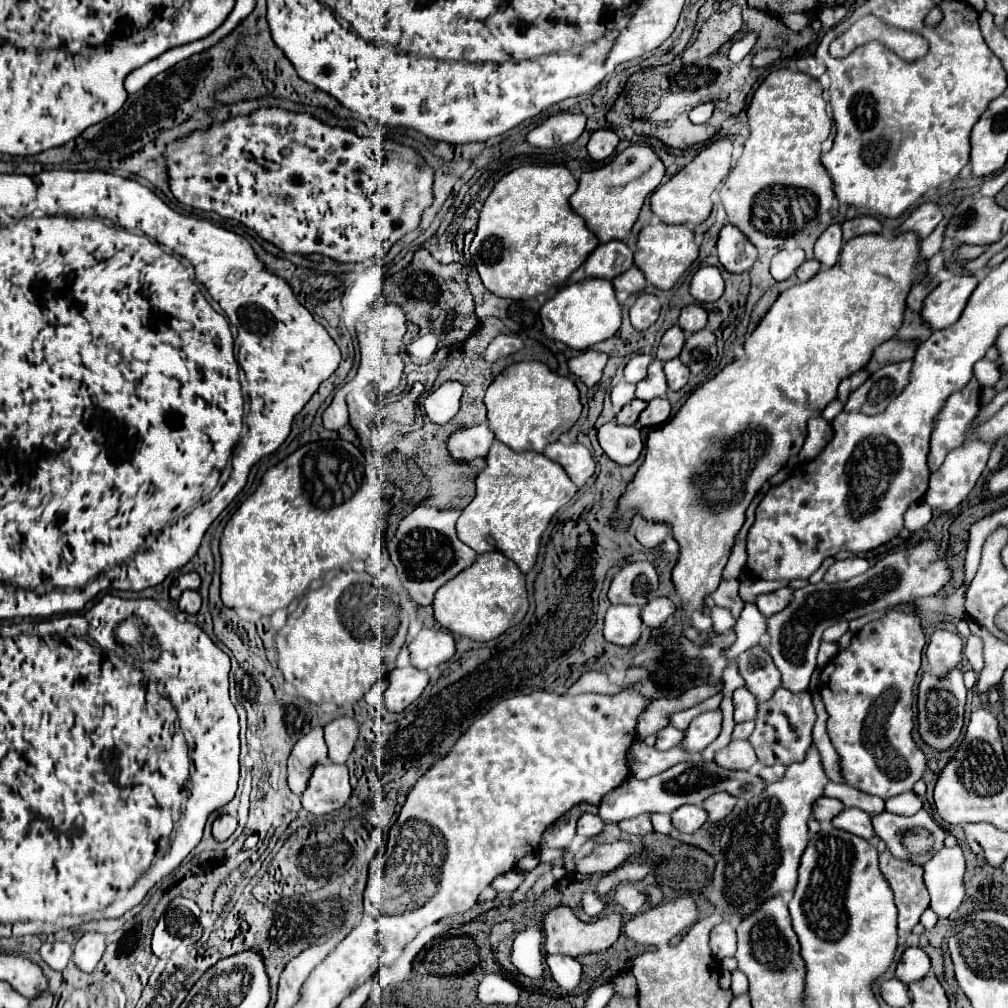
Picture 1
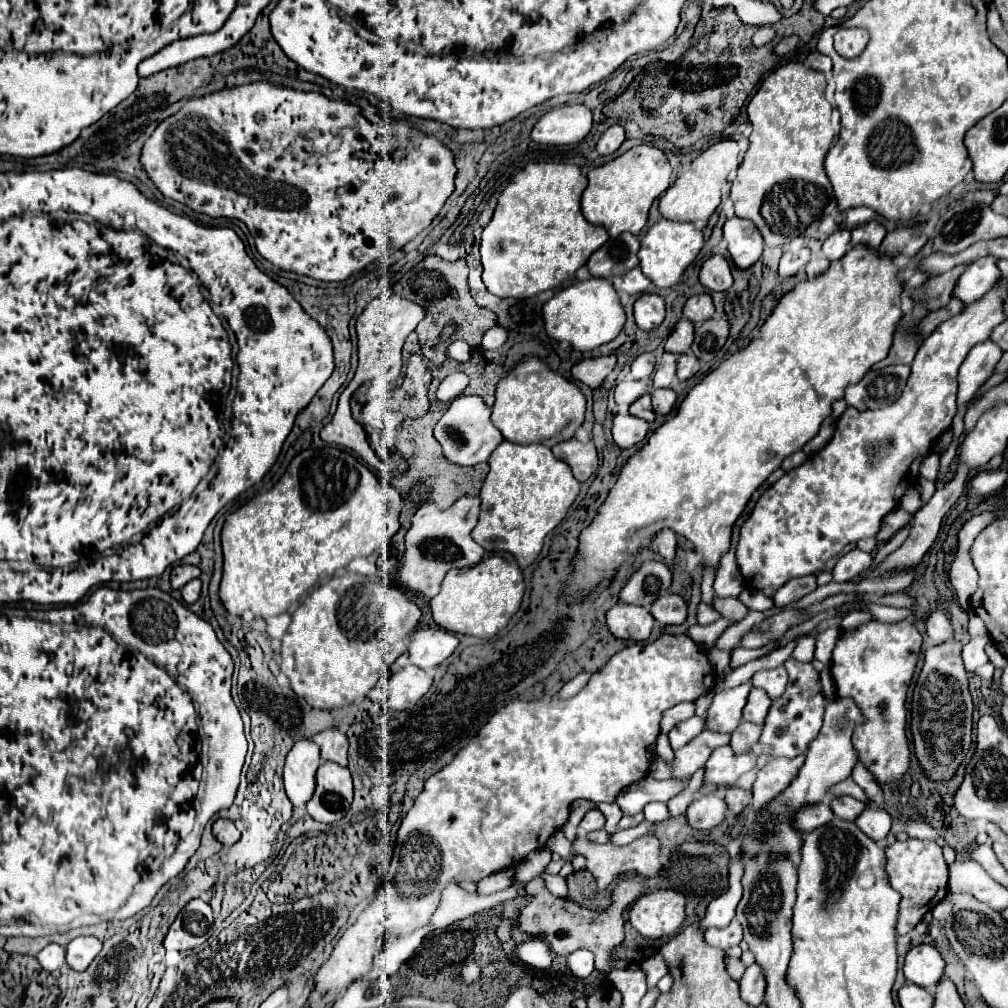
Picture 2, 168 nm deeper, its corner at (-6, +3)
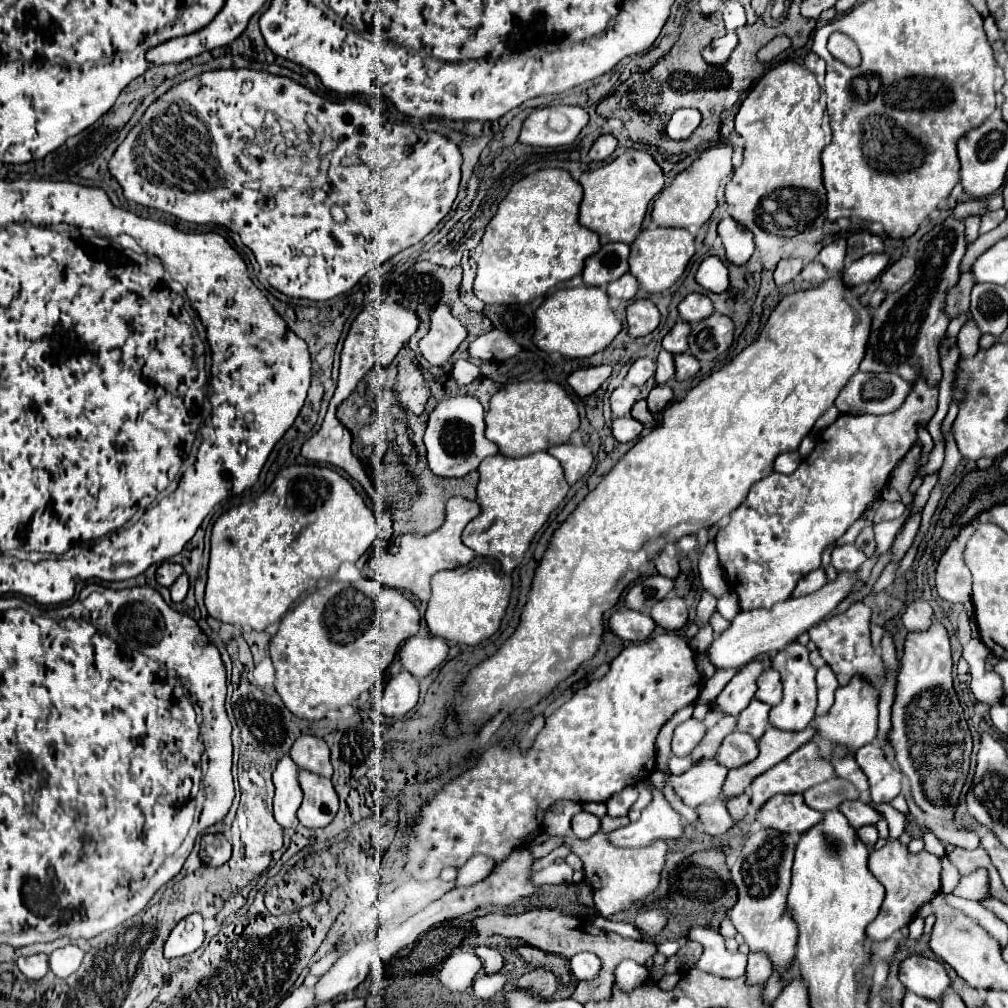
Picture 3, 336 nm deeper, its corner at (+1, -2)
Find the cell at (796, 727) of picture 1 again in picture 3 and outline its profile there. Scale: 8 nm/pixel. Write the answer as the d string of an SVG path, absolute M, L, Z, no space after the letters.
M791 642L789 646L785 646L781 652L775 654L775 658L771 658L773 668L781 674L781 682L783 682L783 702L775 708L771 708L771 726L779 728L779 730L791 730L791 732L799 732L803 728L807 728L807 724L815 718L815 708L817 708L817 684L815 684L815 666L809 660L809 650L807 646L799 644L799 642Z

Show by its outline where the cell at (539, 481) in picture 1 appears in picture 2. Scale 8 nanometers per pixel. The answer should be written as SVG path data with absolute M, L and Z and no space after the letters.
M502 441L490 461L490 471L484 479L484 485L480 489L480 517L476 527L472 529L472 539L482 545L486 551L508 551L516 557L520 569L526 569L528 565L532 565L544 545L544 537L566 517L566 511L570 509L570 505L574 503L574 499L578 497L580 491L580 483L574 479L570 467L556 459L552 455L552 451L544 445L532 443L532 445L518 445L518 443L510 443L510 441Z

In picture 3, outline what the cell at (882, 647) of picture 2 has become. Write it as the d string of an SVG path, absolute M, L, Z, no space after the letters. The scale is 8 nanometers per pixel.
M857 602L849 606L845 612L835 614L815 624L813 628L809 628L811 640L817 644L821 656L831 666L831 670L837 674L837 680L841 686L845 686L855 674L861 674L865 680L877 682L877 684L883 680L885 666L883 666L883 660L875 654L875 648L871 646L869 620L871 620L871 608L865 606L863 602Z

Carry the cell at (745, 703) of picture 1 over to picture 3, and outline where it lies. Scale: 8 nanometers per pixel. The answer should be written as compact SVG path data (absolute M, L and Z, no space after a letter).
M751 700L751 704L737 716L737 730L751 734L755 740L759 740L769 726L769 710L771 706L759 700Z

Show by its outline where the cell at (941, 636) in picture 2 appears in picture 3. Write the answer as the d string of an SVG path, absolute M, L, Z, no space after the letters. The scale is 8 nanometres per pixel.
M917 598L915 602L911 602L903 614L903 624L907 630L921 630L921 628L927 628L931 624L931 616L933 616L933 610L931 606Z

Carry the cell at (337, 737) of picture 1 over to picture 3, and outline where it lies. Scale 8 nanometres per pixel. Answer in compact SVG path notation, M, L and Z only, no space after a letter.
M315 736L297 738L289 756L299 766L299 770L309 770L325 778L331 778L333 774L333 766L329 760L329 748L321 738L315 738Z

